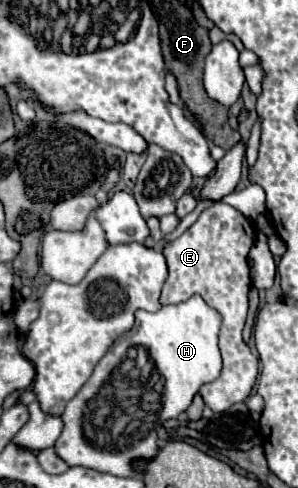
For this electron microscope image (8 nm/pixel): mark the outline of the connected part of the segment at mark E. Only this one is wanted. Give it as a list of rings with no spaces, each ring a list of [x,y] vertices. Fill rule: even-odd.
[[[216,203],[204,209],[196,223],[190,225],[178,239],[162,245],[168,265],[168,279],[160,297],[162,305],[182,303],[198,293],[222,315],[220,351],[224,369],[218,379],[202,385],[198,391],[206,407],[210,407],[214,413],[222,413],[234,403],[242,403],[252,393],[258,377],[258,359],[250,353],[250,347],[242,339],[242,329],[248,315],[248,291],[252,287],[248,253],[254,245],[254,237],[256,229],[248,217],[230,205]]]

